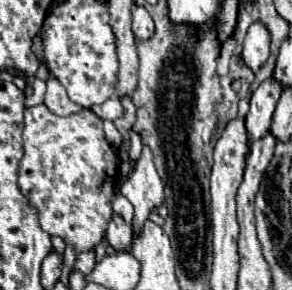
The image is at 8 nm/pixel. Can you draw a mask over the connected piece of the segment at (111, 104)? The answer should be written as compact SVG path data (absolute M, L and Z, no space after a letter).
M115 97L103 101L101 105L91 107L91 111L93 111L97 117L101 117L101 119L109 119L109 121L113 121L113 119L117 119L117 117L123 115L123 107L121 107L119 99L115 99Z

